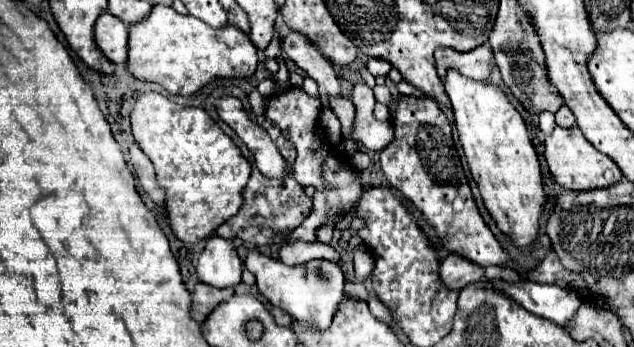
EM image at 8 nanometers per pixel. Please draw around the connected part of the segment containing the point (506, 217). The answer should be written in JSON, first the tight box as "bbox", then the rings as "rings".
{"bbox":[444,69,546,253],"rings":[[[450,69],[444,85],[456,117],[458,137],[482,201],[498,229],[510,237],[518,249],[528,253],[538,239],[546,193],[542,185],[540,163],[534,145],[530,143],[524,119],[508,101],[508,97],[488,81],[470,81],[468,77],[462,77],[458,71]]]}

